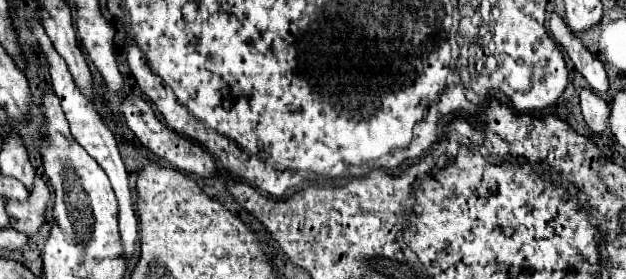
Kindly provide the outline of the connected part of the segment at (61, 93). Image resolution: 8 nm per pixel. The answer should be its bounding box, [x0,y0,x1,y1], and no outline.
[27,20,139,258]

